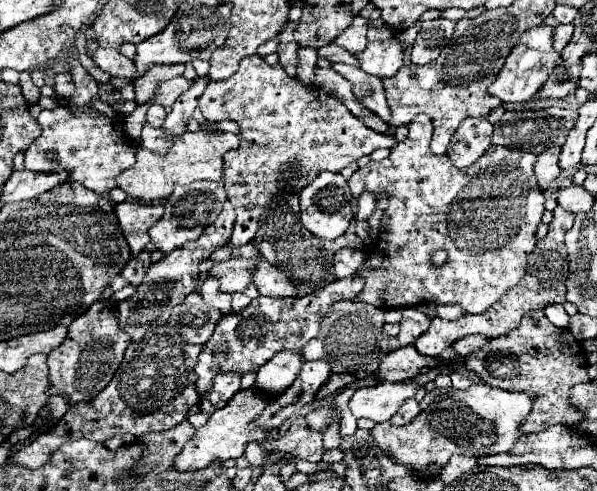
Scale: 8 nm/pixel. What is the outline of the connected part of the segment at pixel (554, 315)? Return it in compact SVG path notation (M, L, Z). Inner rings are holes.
M549 305L547 309L545 309L545 315L547 315L547 319L555 325L555 327L569 327L569 315L565 313L565 309L563 309L563 305Z

